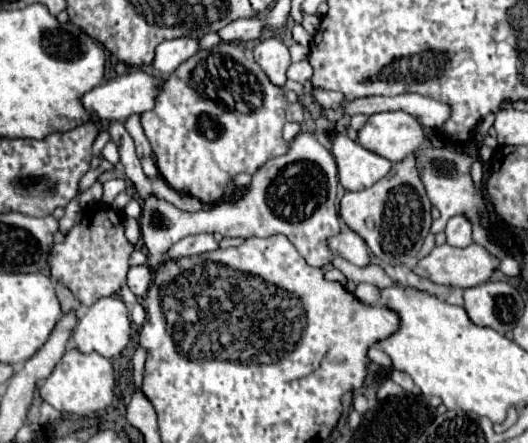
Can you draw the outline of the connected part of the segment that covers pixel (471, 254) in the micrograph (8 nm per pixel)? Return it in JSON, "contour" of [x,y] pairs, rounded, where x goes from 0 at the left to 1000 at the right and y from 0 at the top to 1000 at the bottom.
{"contour":[[[839,549],[839,553],[828,553],[820,558],[820,567],[794,585],[786,603],[778,603],[782,616],[805,625],[805,630],[816,630],[820,639],[835,639],[835,643],[850,643],[850,648],[873,648],[873,652],[884,652],[884,648],[900,648],[907,639],[919,639],[930,616],[941,607],[945,598],[945,585],[926,576],[911,553],[903,549],[892,549],[888,558],[858,558],[850,549]]]}

